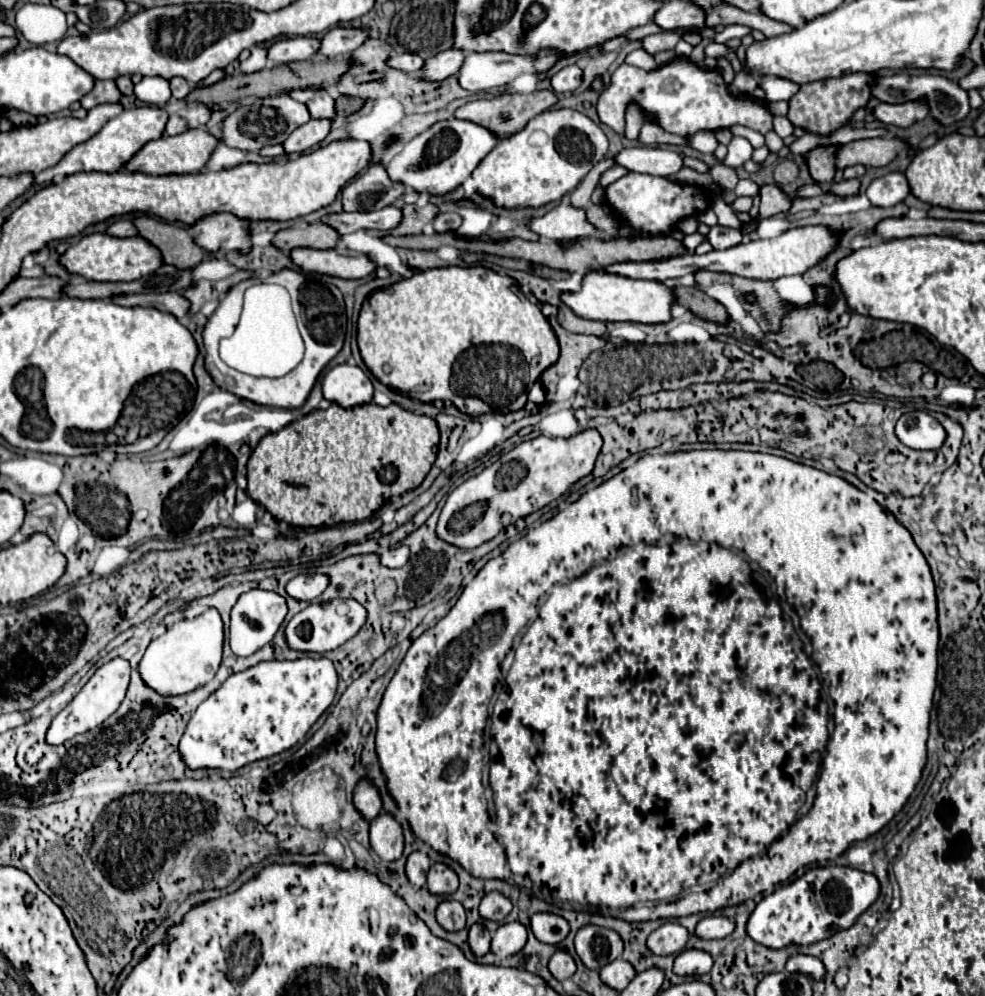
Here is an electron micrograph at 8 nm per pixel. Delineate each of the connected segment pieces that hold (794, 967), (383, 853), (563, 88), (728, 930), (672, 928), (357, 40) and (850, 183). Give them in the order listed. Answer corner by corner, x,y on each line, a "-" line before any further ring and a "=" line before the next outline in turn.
795,955
787,961
787,971
791,973
803,973
811,979
823,979
825,977
825,965
817,957
809,955
=
381,813
377,819
371,821
369,843
379,859
383,861
399,859
403,853
403,831
399,821
387,813
=
567,65
551,77
551,85
553,85
555,93
569,93
569,91
575,91
581,85
581,79
583,79
581,67
=
709,915
697,923
695,935
701,939
723,939
733,933
733,923
721,915
=
667,921
665,925
661,925
659,929
655,929
649,935
647,947
655,955
675,955
675,953
683,951
687,939
689,939
689,933
685,927
681,927
679,923
=
335,27
329,29
321,37
321,47
319,53
325,57
337,57
337,55
349,55
353,53
369,33
365,29
345,29
345,27
=
847,179
847,181
835,183
829,189
829,193
839,195
839,197
851,197
851,195
857,195
857,191
859,191
859,181
857,179

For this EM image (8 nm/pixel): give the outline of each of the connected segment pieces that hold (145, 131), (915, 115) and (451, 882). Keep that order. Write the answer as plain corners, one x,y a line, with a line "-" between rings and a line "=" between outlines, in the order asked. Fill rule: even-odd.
139,107
127,109
119,117
105,123
105,127
85,143
79,143
69,151
59,165
43,170
35,175
35,184
43,185
51,182
56,175
73,175
79,171
103,171
103,173
117,173
123,171
127,161
151,139
159,139
163,135
167,123
167,113
161,107
=
923,99
919,101
905,101
899,105
891,105
891,103
881,103
875,107
875,117
883,123
891,123
897,127
909,127
915,121
925,119
929,113
929,107
=
433,863
427,875
427,889
433,895
451,895
459,887
459,879
453,869
443,863

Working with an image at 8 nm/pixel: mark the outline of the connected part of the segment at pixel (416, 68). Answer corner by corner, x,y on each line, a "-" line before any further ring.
393,51
391,59
387,63
391,67
395,67
395,69
401,69
405,73
415,73
417,75
417,73
421,73
425,61
419,55
413,55
413,53
397,53
397,51

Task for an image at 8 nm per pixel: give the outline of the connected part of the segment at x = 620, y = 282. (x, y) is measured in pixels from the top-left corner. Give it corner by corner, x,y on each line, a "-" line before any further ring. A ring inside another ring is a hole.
591,271
583,279
579,293
563,293
565,305
583,319
595,321
635,321
635,323
667,323
671,321
671,307
675,303
675,293
661,281
637,281
625,279
621,275
605,275
605,271

